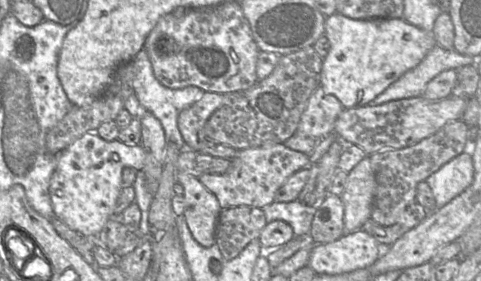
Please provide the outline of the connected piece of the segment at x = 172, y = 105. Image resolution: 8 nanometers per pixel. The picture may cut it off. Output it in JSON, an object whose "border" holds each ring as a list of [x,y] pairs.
{"border":[[[141,49],[132,59],[134,67],[133,91],[142,107],[152,113],[162,124],[166,136],[166,143],[173,142],[180,150],[190,149],[185,144],[178,128],[179,113],[200,100],[204,91],[196,86],[187,86],[182,89],[170,89],[163,86],[154,76],[149,57],[144,49]]]}

